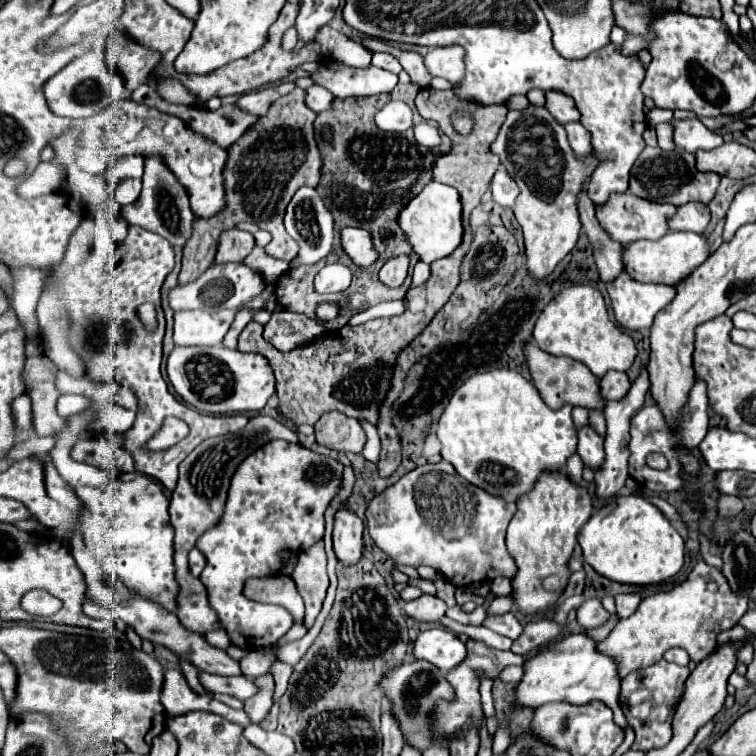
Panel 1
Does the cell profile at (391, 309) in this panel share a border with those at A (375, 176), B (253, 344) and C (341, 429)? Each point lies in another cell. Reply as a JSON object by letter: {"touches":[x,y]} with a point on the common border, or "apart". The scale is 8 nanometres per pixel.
{"A":{"touches":[384,301]},"B":{"touches":[380,317]},"C":"apart"}

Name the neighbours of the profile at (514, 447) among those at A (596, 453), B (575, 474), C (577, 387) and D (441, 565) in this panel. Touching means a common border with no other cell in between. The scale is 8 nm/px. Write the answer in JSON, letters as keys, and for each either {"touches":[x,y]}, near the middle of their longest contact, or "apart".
{"A":{"touches":[577,441]},"B":{"touches":[568,460]},"C":{"touches":[541,397]},"D":{"touches":[476,485]}}

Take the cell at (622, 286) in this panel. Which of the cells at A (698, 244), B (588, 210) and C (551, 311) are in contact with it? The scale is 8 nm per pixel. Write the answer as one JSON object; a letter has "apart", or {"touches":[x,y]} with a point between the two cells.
{"A":{"touches":[646,281]},"B":{"touches":[615,276]},"C":{"touches":[621,327]}}

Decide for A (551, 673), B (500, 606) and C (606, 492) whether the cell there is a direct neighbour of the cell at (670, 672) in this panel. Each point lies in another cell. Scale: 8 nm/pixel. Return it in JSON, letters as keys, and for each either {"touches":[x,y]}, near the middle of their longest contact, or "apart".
{"A":{"touches":[624,715]},"B":"apart","C":"apart"}

